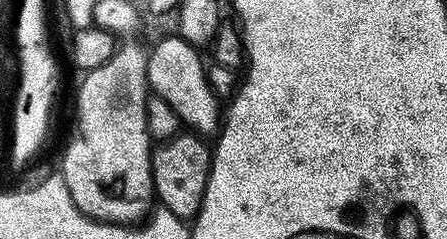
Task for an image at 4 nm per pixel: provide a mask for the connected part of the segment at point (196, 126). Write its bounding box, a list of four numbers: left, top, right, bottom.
[147,33,219,137]

